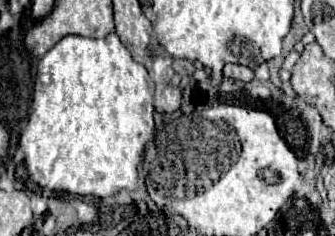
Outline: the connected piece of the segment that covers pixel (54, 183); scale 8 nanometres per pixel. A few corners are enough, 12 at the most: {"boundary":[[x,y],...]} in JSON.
{"boundary":[[116,34],[38,62],[32,182],[136,190],[154,88]]}

